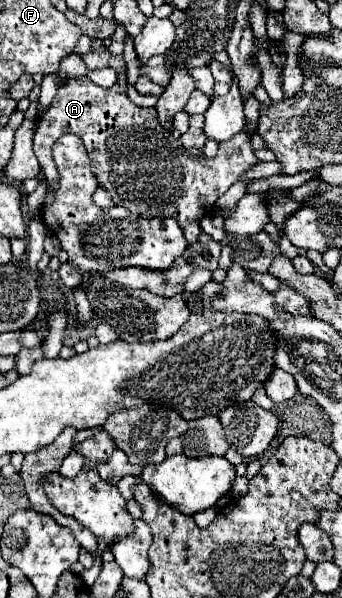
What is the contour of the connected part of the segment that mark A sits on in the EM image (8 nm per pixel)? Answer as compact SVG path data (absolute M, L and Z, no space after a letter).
M92 40L92 48L82 54L82 60L88 66L88 70L104 68L104 66L114 68L118 72L118 82L112 88L100 88L100 86L92 84L86 76L80 76L80 78L66 80L66 82L60 84L58 94L54 96L52 104L42 114L42 118L38 120L38 128L36 128L36 134L34 134L34 154L36 154L40 166L44 170L46 178L52 184L58 182L56 164L52 160L52 144L64 134L76 134L84 142L84 146L86 146L86 150L92 158L92 172L96 174L100 186L108 190L108 194L112 196L116 206L124 206L126 210L130 210L130 212L134 212L142 218L170 216L180 224L186 240L190 244L196 242L198 236L200 236L200 218L204 214L212 212L214 202L238 180L238 176L242 172L246 172L254 164L258 164L258 158L254 156L254 148L250 144L250 136L246 132L240 132L240 134L232 136L230 140L220 142L216 158L192 156L184 150L182 142L172 136L172 132L164 130L158 124L156 108L140 108L128 98L124 56L114 56L114 54L108 52L108 46L102 40Z

